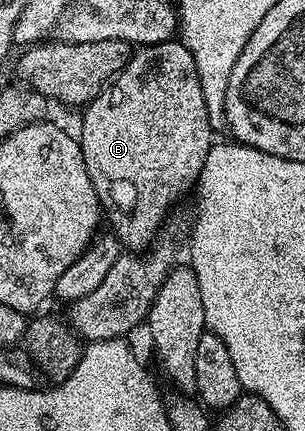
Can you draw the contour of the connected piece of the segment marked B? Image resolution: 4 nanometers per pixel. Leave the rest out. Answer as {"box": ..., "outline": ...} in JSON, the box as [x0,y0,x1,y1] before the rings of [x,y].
{"box":[79,38,215,249],"outline":[[[177,38],[138,47],[124,70],[114,76],[91,103],[84,105],[83,112],[85,117],[79,131],[83,162],[87,162],[87,174],[95,186],[107,222],[113,226],[112,233],[120,238],[126,249],[148,249],[166,227],[169,211],[189,191],[189,195],[194,191],[215,143],[207,102],[203,102],[199,70],[195,70],[191,50]]]}

